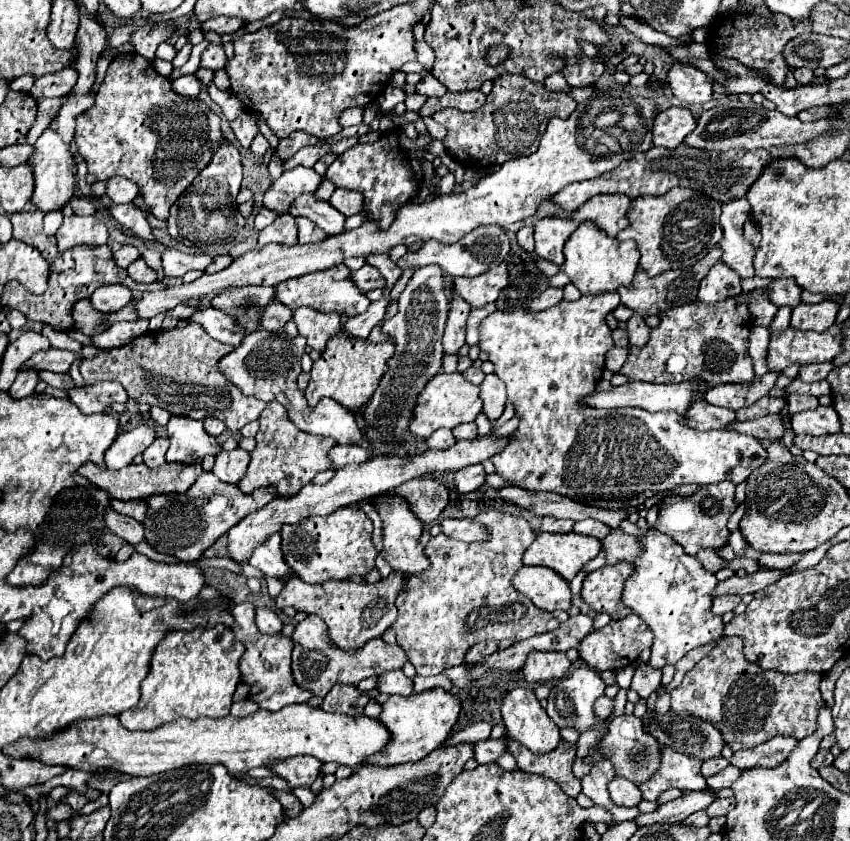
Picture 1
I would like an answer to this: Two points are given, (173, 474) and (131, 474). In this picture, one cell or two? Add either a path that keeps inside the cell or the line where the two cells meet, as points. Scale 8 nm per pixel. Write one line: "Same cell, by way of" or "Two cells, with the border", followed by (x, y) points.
Same cell, by way of (135, 478)

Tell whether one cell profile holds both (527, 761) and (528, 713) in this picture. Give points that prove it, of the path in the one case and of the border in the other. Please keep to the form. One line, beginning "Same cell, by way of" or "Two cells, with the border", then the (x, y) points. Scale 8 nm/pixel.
Two cells, with the border (506, 733), (511, 735), (512, 739), (515, 739), (518, 743), (530, 749), (532, 753), (537, 754), (549, 753), (558, 746), (561, 739)

